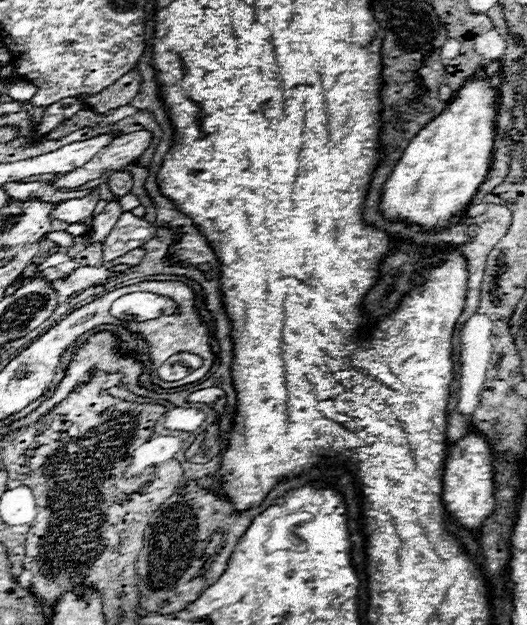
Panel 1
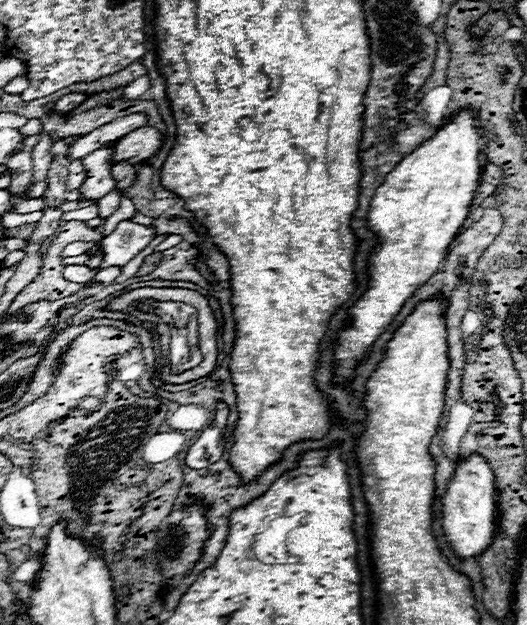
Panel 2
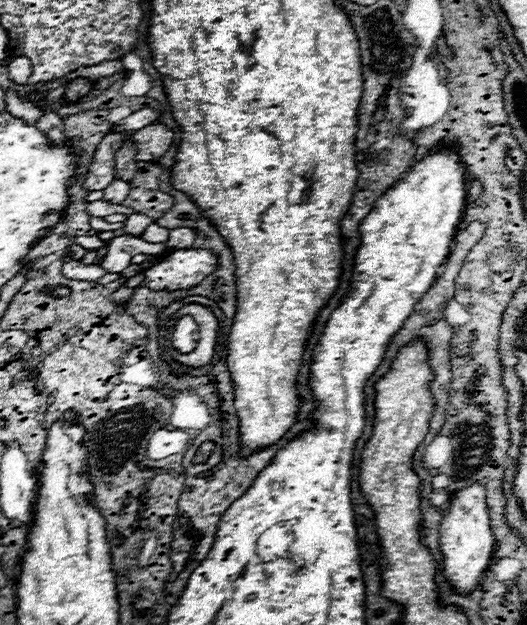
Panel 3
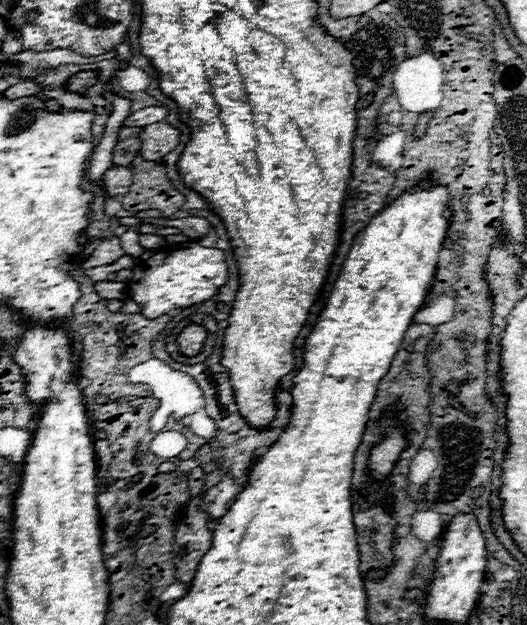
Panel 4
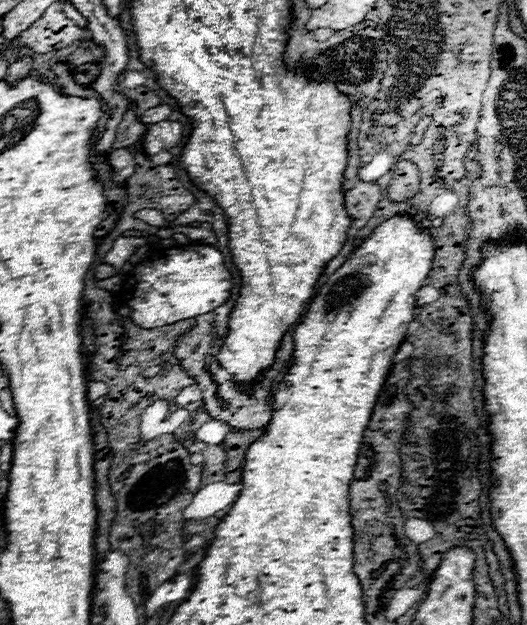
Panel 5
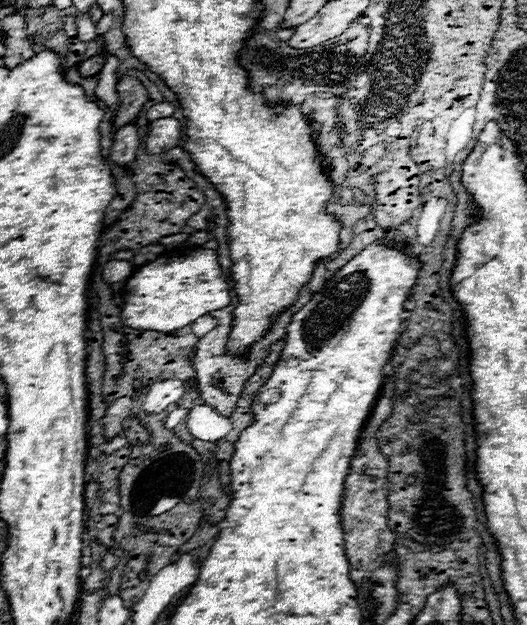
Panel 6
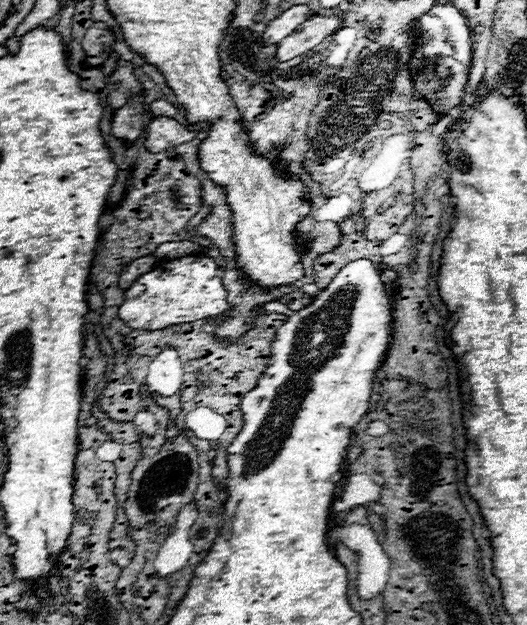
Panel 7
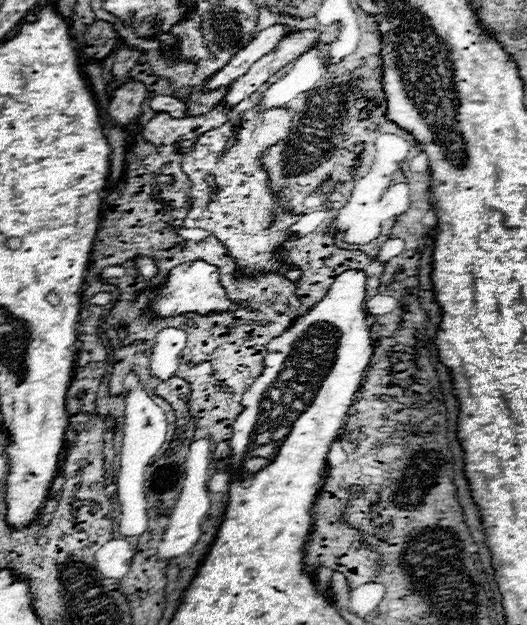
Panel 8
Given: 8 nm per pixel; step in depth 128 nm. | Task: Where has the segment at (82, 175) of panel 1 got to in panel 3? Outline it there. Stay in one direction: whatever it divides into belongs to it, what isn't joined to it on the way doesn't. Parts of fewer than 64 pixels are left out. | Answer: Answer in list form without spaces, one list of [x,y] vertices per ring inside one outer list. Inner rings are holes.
[[[150,124],[132,134],[132,140],[138,146],[138,162],[154,162],[156,158],[164,156],[172,146],[174,132],[164,124]]]

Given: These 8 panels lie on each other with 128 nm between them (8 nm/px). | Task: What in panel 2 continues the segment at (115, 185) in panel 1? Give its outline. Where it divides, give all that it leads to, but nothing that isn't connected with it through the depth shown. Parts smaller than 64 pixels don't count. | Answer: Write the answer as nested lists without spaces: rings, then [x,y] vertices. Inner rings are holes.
[[[118,162],[118,164],[114,164],[112,166],[112,174],[114,174],[114,180],[118,182],[118,190],[126,190],[126,188],[130,188],[130,184],[134,182],[134,178],[136,178],[136,170],[134,170],[134,166],[132,164],[128,164],[128,162]]]

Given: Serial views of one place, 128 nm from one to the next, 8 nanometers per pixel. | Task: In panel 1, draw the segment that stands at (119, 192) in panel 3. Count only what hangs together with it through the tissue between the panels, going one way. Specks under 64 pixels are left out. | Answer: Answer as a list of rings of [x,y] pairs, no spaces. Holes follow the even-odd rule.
[[[108,202],[106,208],[92,222],[90,242],[104,242],[106,234],[110,234],[110,230],[114,228],[114,222],[120,218],[120,214],[122,214],[120,204],[118,202]]]

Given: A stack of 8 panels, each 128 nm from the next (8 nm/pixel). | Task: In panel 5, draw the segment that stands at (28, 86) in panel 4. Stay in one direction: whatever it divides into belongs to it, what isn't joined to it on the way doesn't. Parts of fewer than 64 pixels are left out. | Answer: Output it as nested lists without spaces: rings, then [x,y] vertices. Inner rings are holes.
[[[24,56],[24,58],[16,60],[14,64],[10,64],[10,66],[8,66],[6,80],[8,80],[8,82],[16,82],[18,78],[24,78],[24,76],[32,70],[32,64],[34,64],[34,60],[32,60],[30,56]]]

